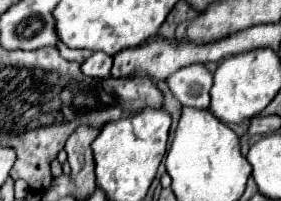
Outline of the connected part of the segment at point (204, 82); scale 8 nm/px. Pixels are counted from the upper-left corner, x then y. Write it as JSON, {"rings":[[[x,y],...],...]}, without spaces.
{"rings":[[[187,65],[167,77],[167,85],[171,93],[179,99],[181,105],[195,107],[195,109],[207,109],[209,107],[209,89],[213,85],[213,73],[201,65]]]}

